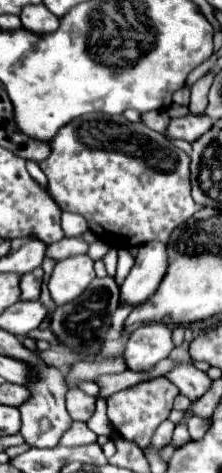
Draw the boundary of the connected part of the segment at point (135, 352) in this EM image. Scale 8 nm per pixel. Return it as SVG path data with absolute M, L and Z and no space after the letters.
M146 324L146 328L136 328L124 352L130 370L148 372L158 364L158 360L168 358L174 348L170 334L170 328L164 324Z

